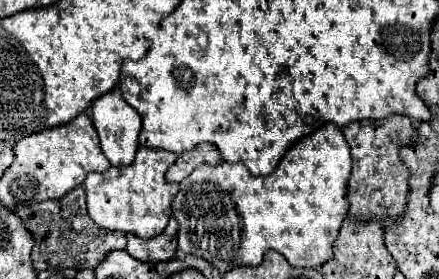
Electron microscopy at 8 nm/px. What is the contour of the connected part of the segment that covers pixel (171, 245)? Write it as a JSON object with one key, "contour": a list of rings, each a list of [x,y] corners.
{"contour":[[[171,218],[167,228],[149,240],[127,234],[127,248],[133,258],[141,262],[167,262],[175,258],[177,252],[177,220]]]}

